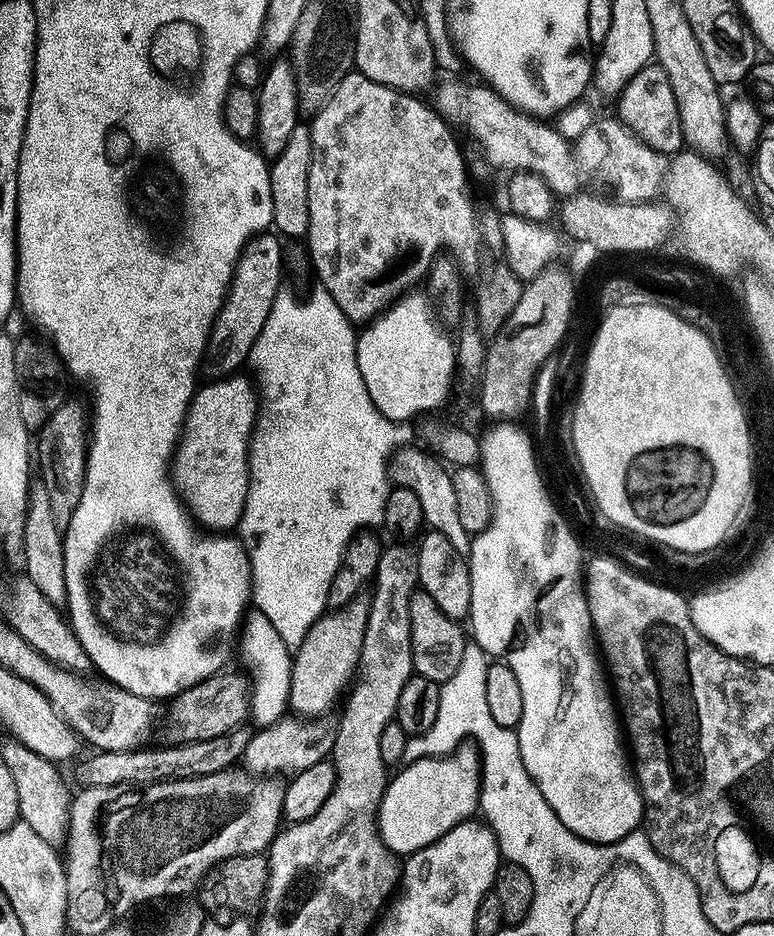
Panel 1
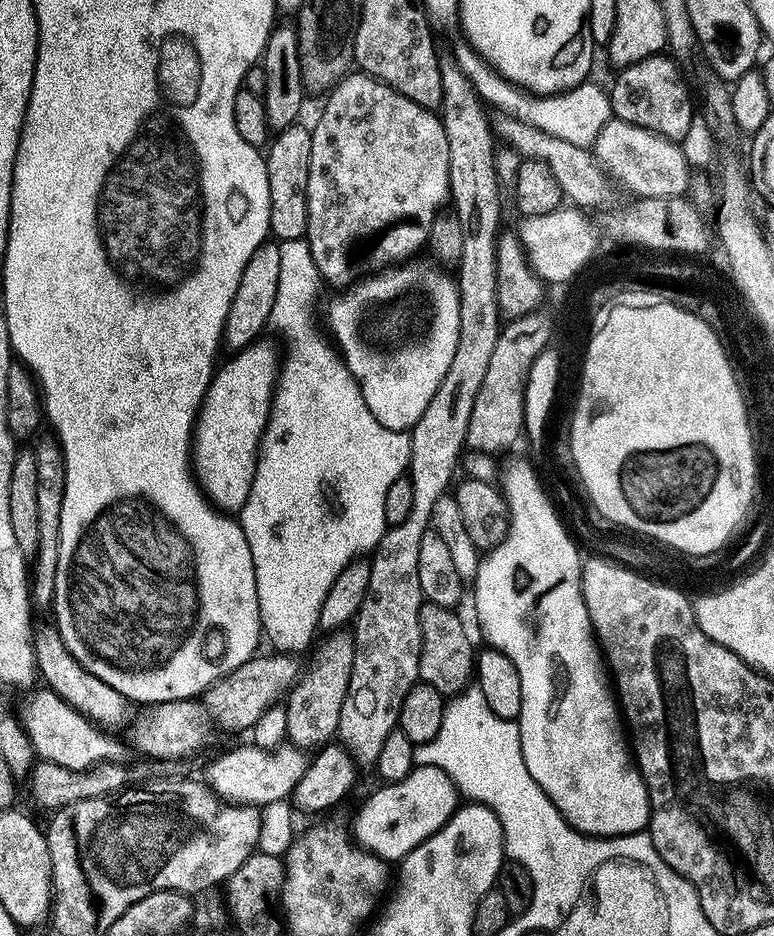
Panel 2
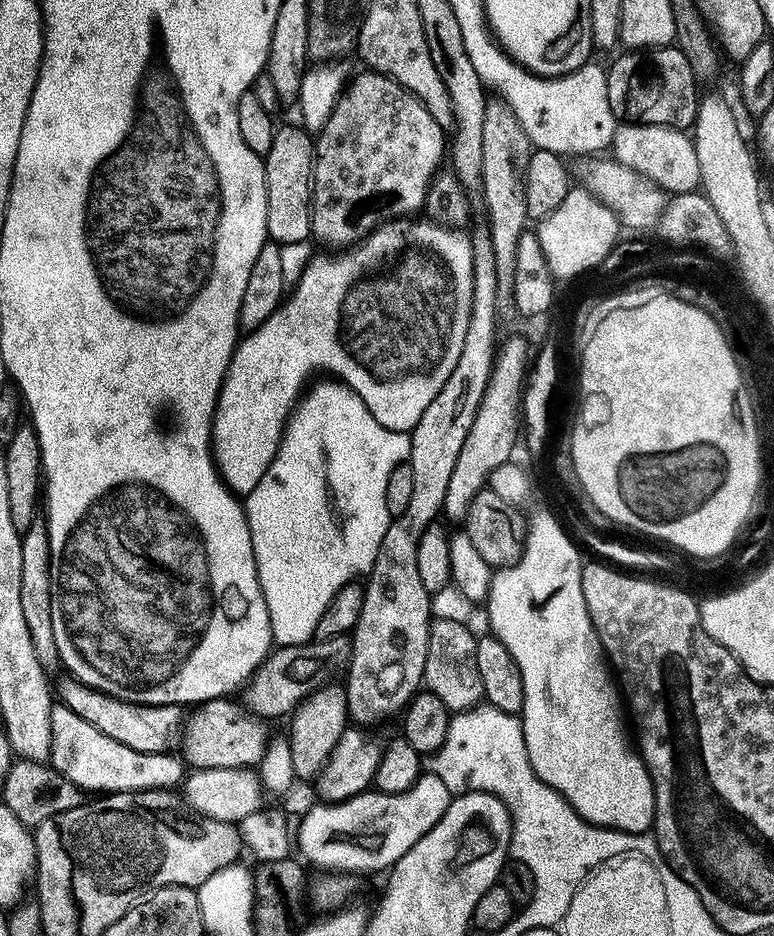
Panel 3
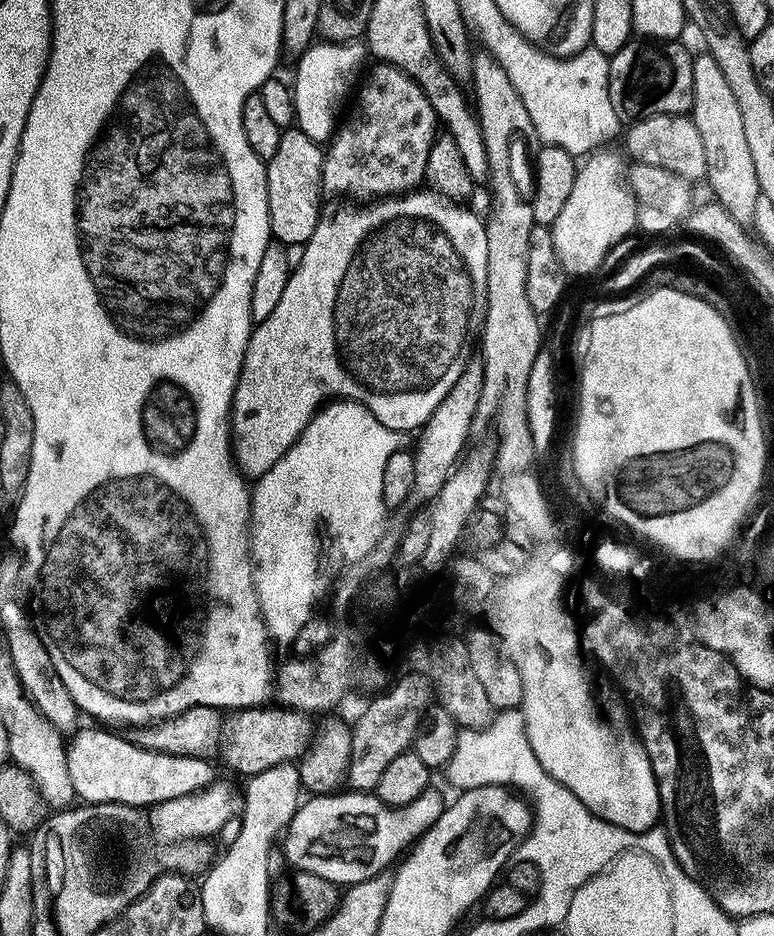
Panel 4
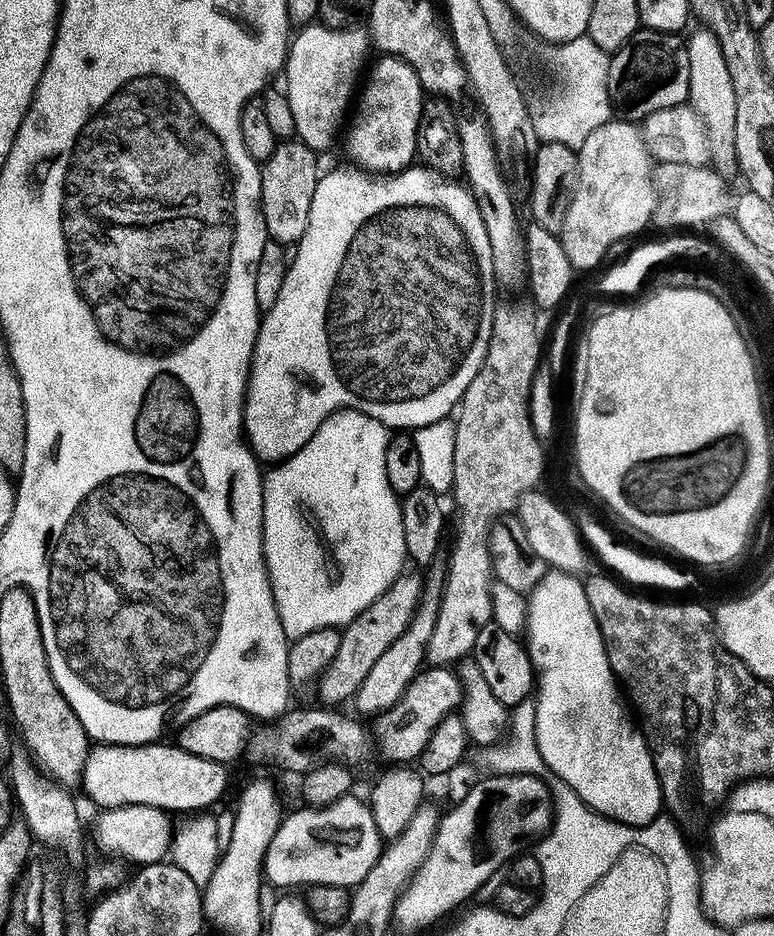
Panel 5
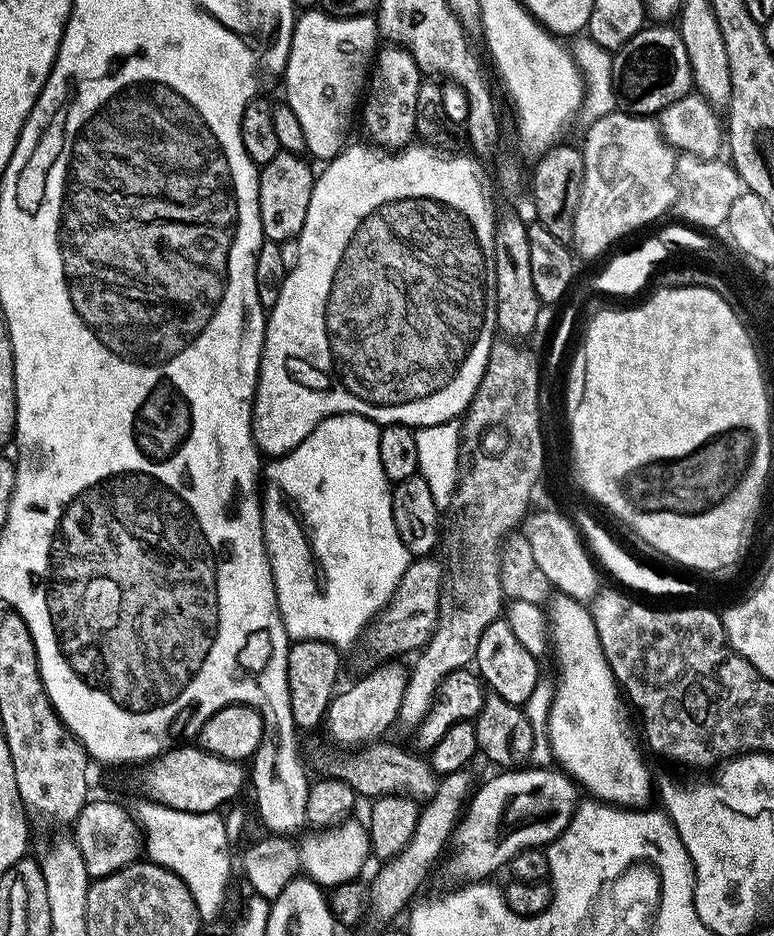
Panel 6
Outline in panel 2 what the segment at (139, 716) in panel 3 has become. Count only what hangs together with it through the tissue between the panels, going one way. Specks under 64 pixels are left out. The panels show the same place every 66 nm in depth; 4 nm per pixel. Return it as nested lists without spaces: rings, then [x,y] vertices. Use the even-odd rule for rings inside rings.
[[[48,626],[45,632],[37,631],[35,633],[34,647],[36,666],[42,680],[44,676],[43,683],[60,695],[69,706],[76,708],[93,723],[105,729],[120,728],[123,724],[128,723],[129,725],[133,721],[134,705],[132,701],[127,700],[122,694],[118,694],[118,690],[114,690],[114,686],[106,686],[106,682],[102,682],[102,678],[94,678],[94,674],[90,674],[90,670],[81,666],[74,658],[74,654],[68,652],[59,630],[54,626]]]

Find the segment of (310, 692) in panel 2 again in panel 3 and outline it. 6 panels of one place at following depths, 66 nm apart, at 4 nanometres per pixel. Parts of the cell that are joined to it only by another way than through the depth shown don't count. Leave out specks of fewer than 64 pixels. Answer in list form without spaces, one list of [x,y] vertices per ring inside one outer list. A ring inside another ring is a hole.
[[[331,684],[321,688],[318,692],[313,692],[303,701],[291,715],[290,732],[288,739],[291,746],[292,764],[294,776],[297,781],[315,781],[325,762],[328,761],[329,754],[336,747],[341,734],[348,727],[348,698],[347,691],[343,685]]]

